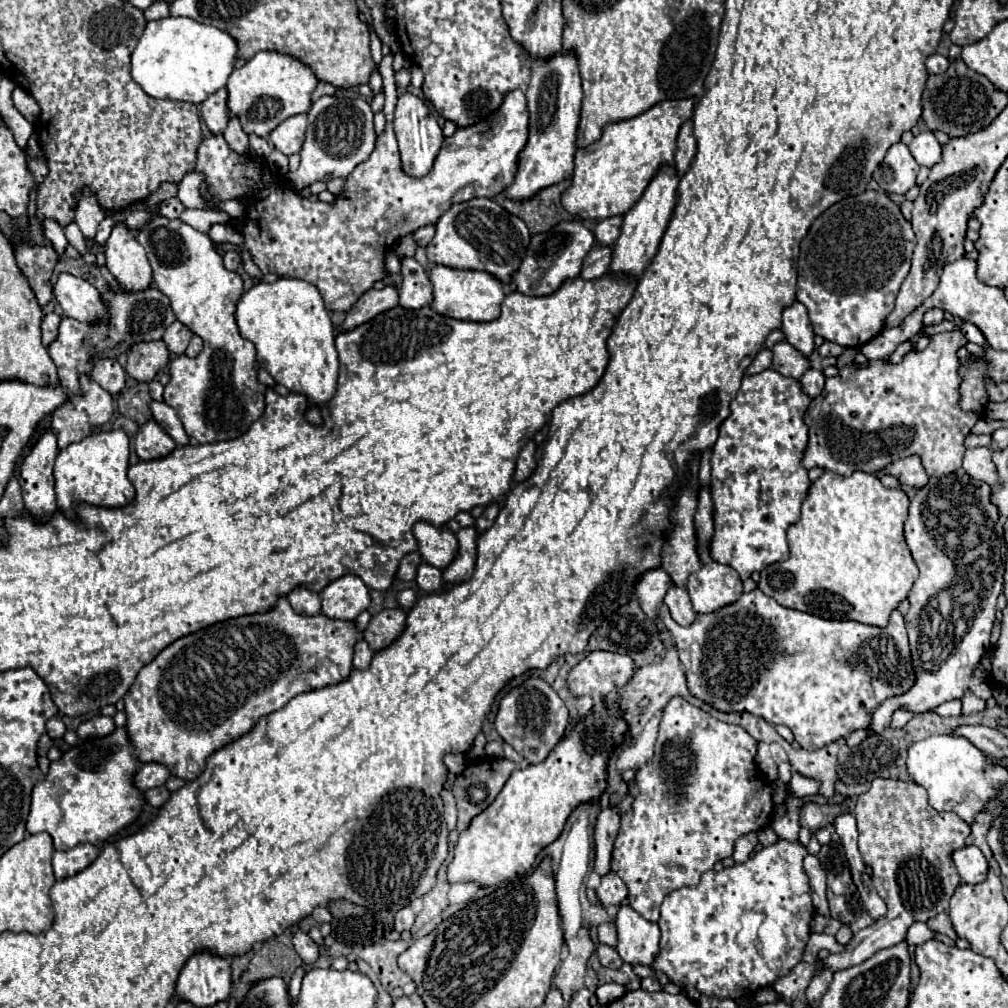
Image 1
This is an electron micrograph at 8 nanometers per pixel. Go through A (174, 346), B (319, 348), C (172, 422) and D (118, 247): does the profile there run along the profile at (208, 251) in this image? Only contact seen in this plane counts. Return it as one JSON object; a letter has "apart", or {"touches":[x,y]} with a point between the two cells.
{"A":{"touches":[185,326]},"B":{"touches":[239,331]},"C":{"touches":[179,420]},"D":{"touches":[146,256]}}

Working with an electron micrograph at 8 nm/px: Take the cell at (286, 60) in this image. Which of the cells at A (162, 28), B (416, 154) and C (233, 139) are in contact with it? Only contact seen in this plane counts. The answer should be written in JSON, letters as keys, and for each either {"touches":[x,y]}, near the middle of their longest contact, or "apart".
{"A":{"touches":[229,77]},"B":"apart","C":{"touches":[240,122]}}

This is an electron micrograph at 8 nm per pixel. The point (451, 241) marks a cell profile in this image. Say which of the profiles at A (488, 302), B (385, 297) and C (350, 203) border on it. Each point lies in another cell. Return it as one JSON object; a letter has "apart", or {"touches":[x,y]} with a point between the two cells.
{"A":{"touches":[471,269]},"B":"apart","C":{"touches":[461,202]}}

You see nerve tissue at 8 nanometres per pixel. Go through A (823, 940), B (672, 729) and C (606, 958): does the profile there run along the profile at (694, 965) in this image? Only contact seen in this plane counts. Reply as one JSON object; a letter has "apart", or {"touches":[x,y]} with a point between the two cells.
{"A":{"touches":[805,946]},"B":{"touches":[676,889]},"C":"apart"}

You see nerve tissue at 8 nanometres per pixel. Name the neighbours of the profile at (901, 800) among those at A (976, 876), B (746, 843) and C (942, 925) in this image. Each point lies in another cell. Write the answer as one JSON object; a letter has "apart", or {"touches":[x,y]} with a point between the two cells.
{"A":{"touches":[954,863]},"B":"apart","C":{"touches":[935,916]}}

